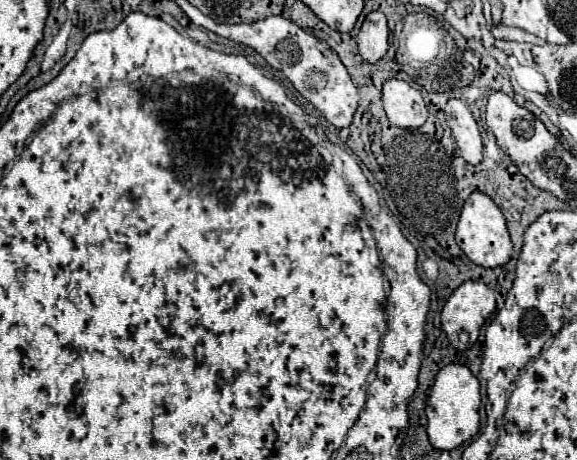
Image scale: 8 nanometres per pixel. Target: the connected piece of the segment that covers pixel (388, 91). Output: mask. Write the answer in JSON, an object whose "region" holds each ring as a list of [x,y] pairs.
{"region":[[[388,79],[382,89],[384,111],[392,125],[404,129],[418,129],[428,117],[426,103],[412,85],[400,79]]]}

